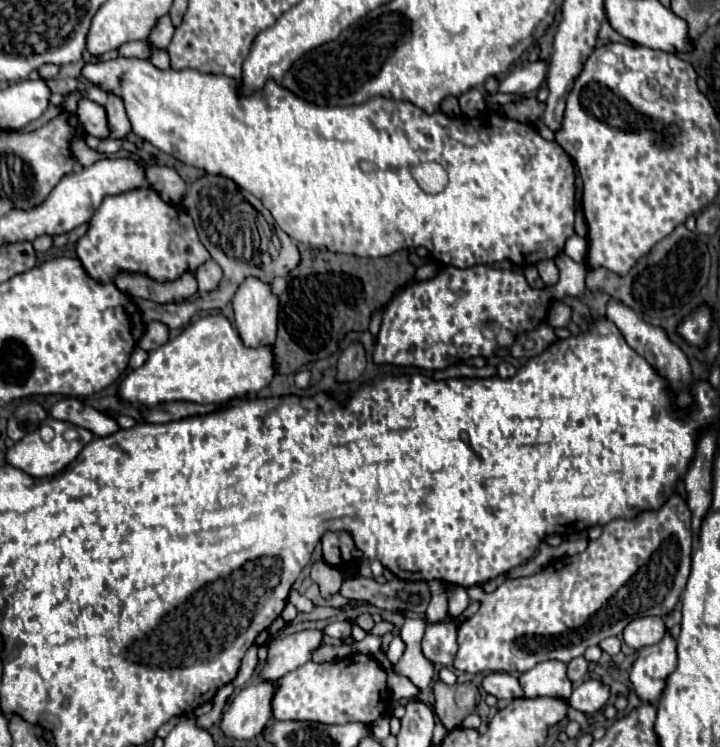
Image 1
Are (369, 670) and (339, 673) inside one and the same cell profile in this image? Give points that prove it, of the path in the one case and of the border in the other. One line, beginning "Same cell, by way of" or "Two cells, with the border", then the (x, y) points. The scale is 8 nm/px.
Same cell, by way of (354, 669)

